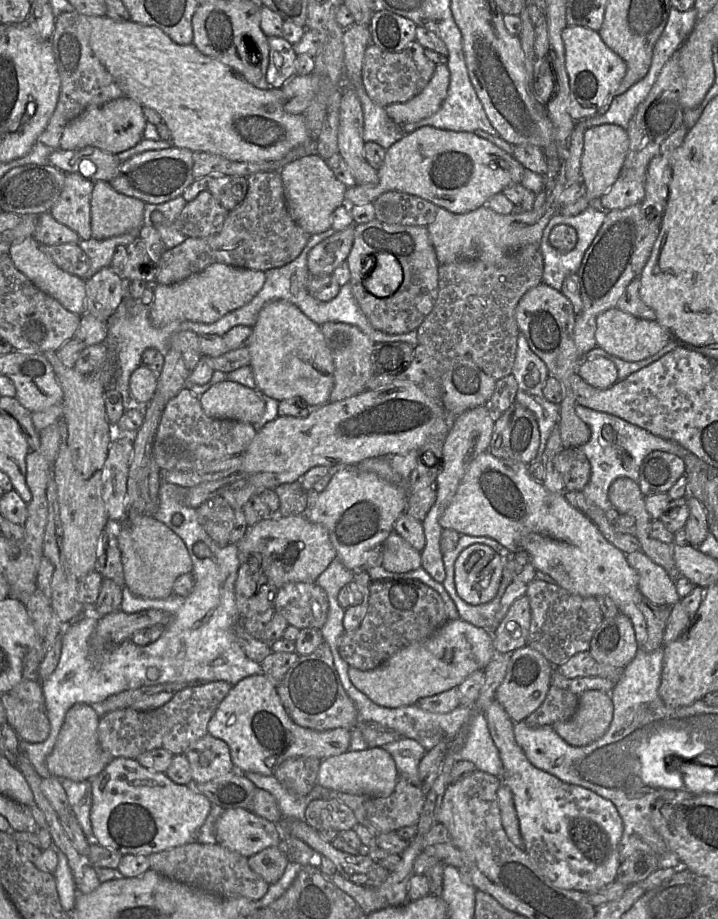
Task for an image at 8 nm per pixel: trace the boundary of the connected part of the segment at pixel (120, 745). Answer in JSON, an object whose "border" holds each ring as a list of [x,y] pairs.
{"border":[[[221,680],[194,684],[175,693],[170,701],[159,708],[149,711],[125,708],[107,713],[99,719],[100,746],[113,758],[137,759],[141,754],[154,749],[184,755],[193,743],[208,733],[209,720],[232,686]]]}

